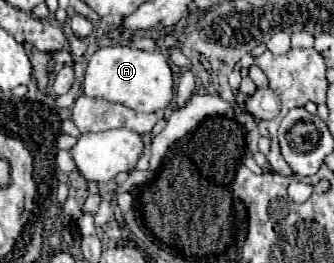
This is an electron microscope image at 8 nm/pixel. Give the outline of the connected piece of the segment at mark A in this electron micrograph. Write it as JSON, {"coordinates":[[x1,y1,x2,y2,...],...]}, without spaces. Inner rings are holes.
{"coordinates":[[112,45,98,49,90,57,82,89,88,97,110,99,140,113,158,113,170,103,174,81,168,59,160,51,148,53,128,45]]}

